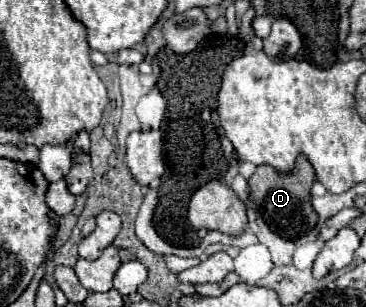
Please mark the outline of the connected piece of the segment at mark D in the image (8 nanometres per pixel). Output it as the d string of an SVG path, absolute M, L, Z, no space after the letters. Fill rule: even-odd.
M305 155L297 157L295 167L289 173L279 173L271 165L259 165L255 173L249 177L251 201L257 205L263 221L271 227L271 231L279 233L285 239L297 239L311 231L317 225L317 213L311 207L309 189L315 183L315 171Z

